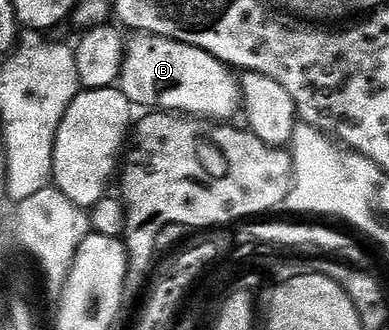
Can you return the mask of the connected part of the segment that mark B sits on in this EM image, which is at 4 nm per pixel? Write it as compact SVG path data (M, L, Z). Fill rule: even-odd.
M134 33L126 39L118 83L135 108L146 107L142 109L201 117L207 121L230 121L242 107L240 79L231 68L204 49L159 35Z

